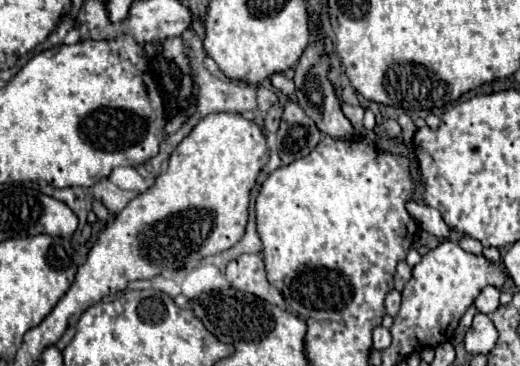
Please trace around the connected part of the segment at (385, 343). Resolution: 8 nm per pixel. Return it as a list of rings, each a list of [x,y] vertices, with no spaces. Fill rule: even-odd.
[[[378,326],[374,330],[374,348],[376,350],[386,350],[388,346],[390,346],[390,332],[388,332],[388,328]]]

